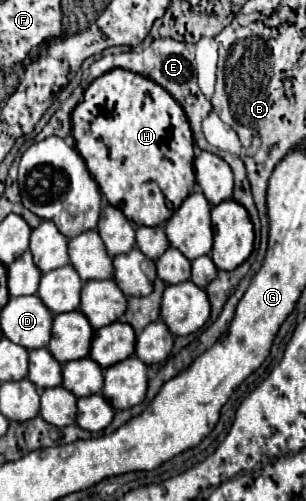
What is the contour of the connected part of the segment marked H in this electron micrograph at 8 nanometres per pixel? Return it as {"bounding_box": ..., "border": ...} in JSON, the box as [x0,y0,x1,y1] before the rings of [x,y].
{"bounding_box":[72,68,194,226],"border":[[[116,68],[96,78],[72,114],[72,136],[104,198],[138,226],[164,224],[194,192],[194,138],[182,106],[154,80]]]}

